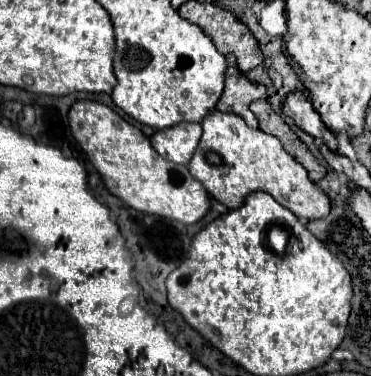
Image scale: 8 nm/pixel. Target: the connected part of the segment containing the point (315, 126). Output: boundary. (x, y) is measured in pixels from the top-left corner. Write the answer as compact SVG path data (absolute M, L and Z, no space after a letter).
M292 91L282 99L282 113L288 115L302 131L306 131L312 137L318 137L322 141L326 141L326 145L336 151L338 149L338 141L336 135L322 123L320 115L316 113L316 109L312 107L306 91Z

